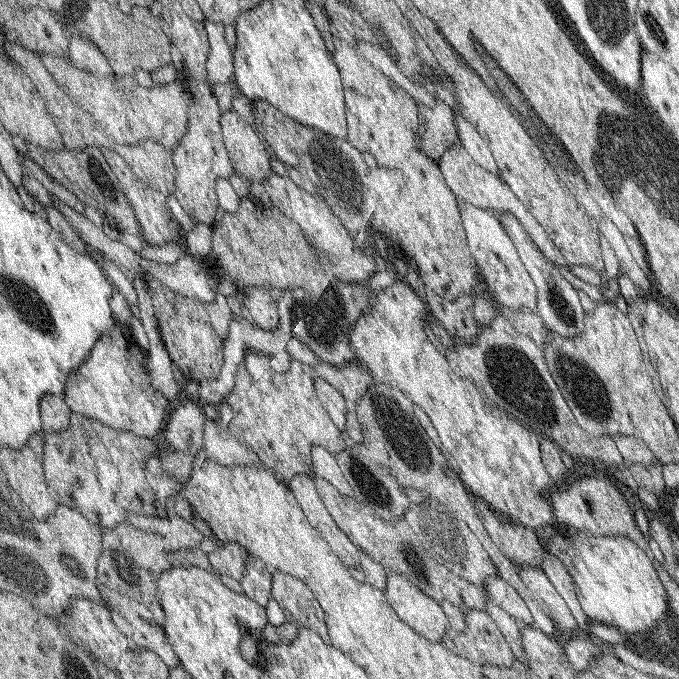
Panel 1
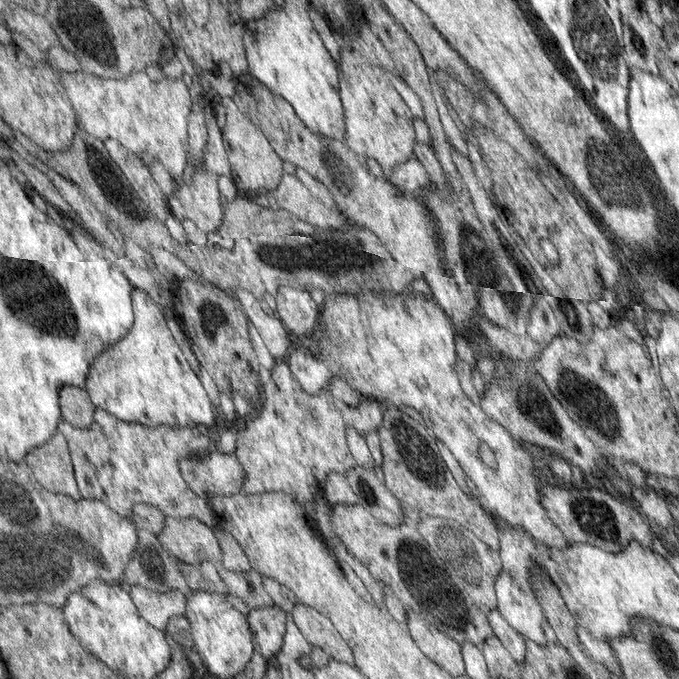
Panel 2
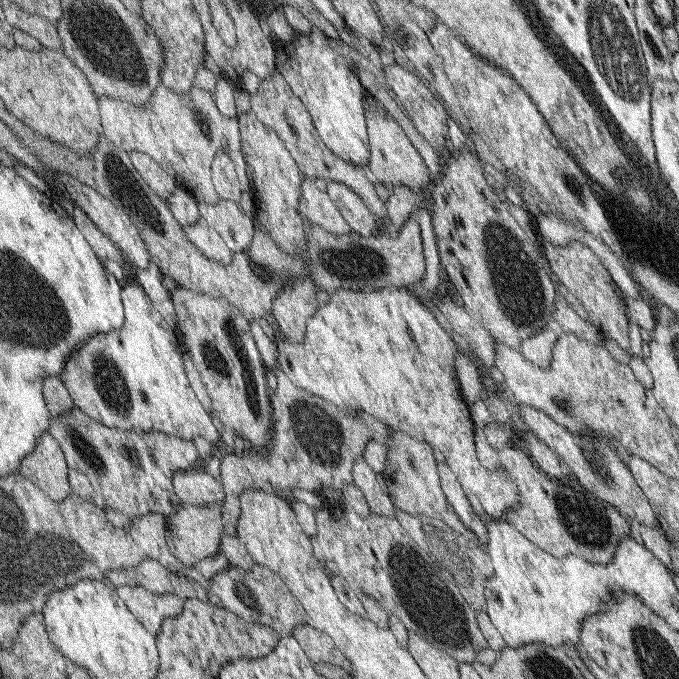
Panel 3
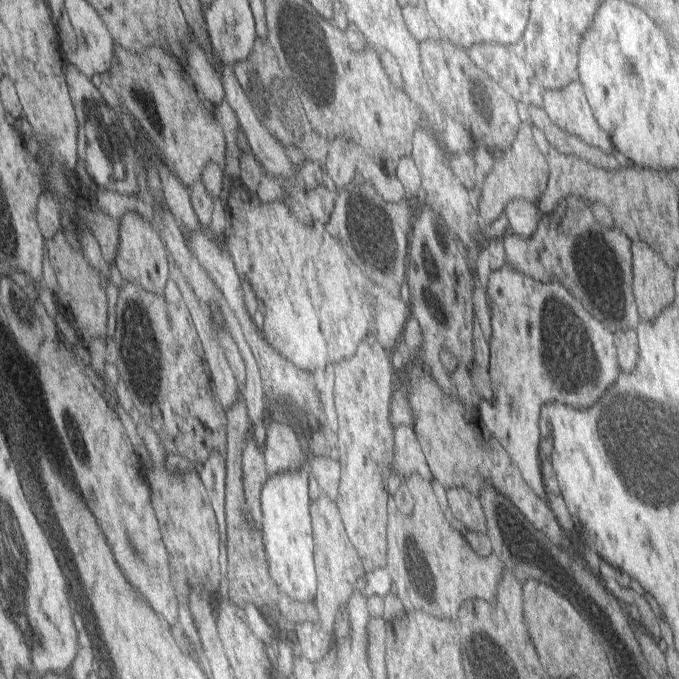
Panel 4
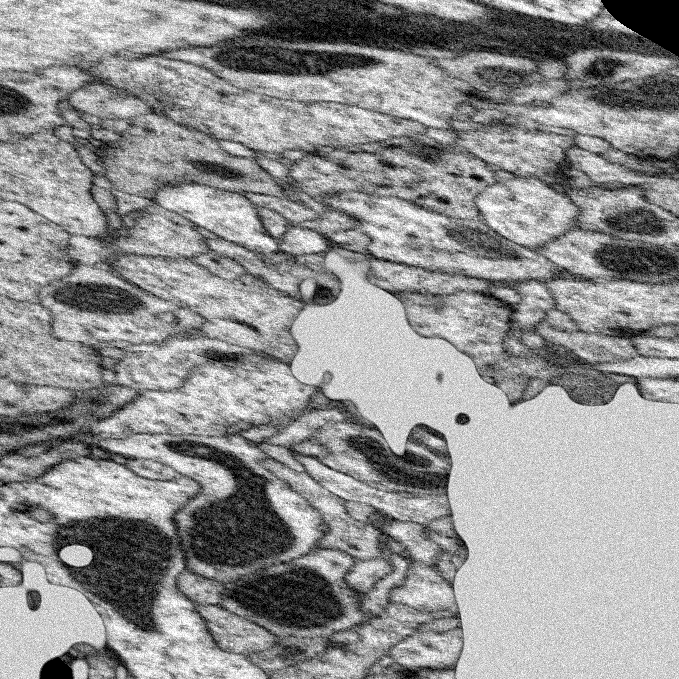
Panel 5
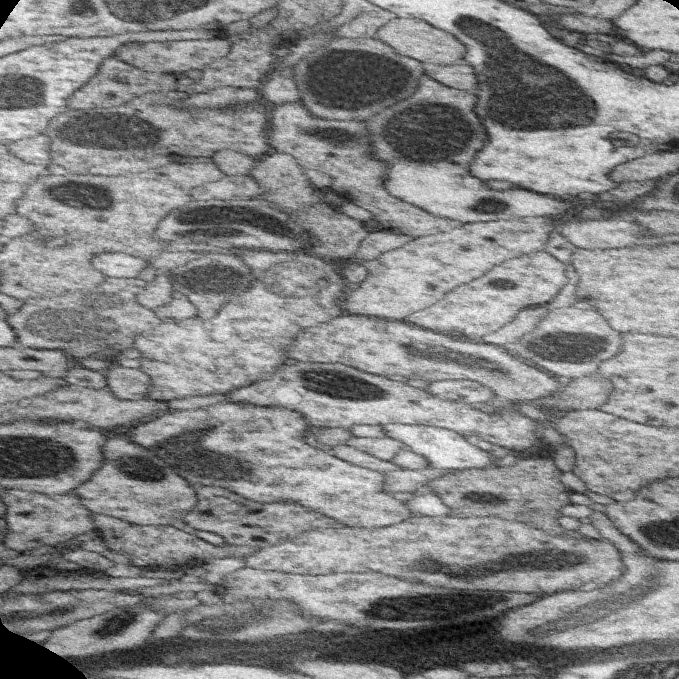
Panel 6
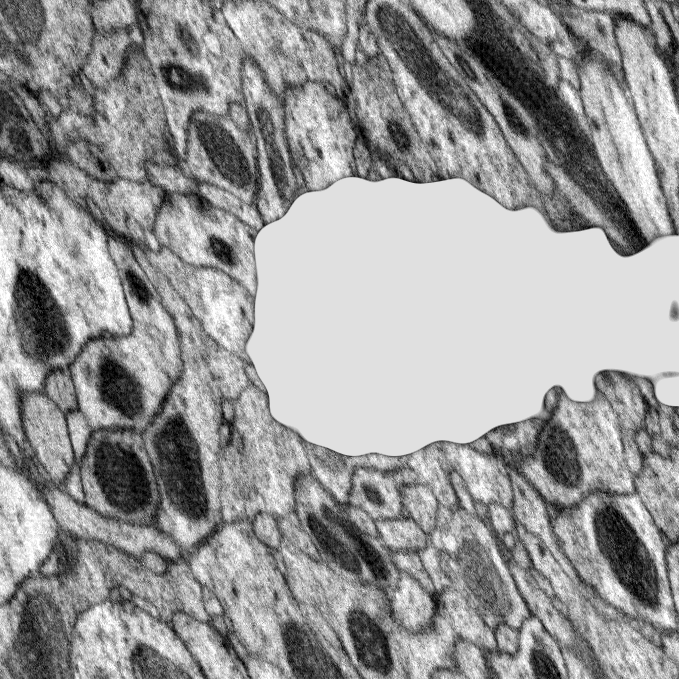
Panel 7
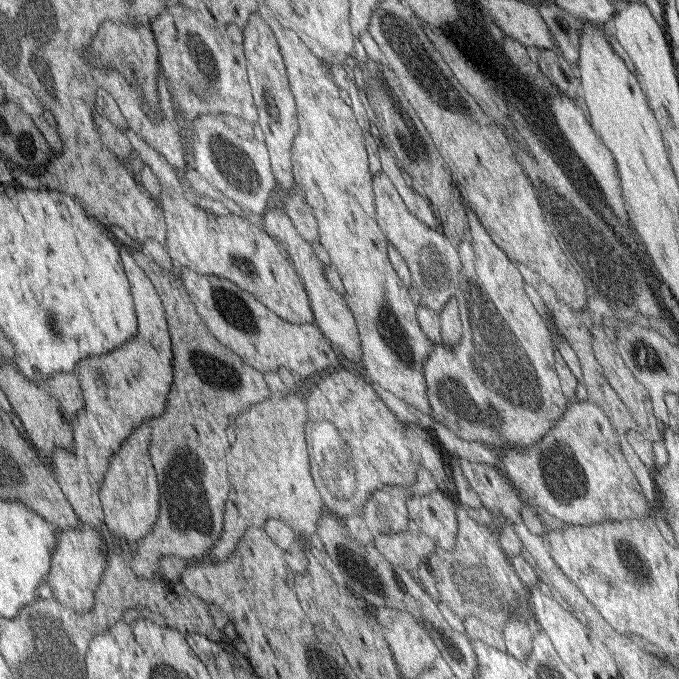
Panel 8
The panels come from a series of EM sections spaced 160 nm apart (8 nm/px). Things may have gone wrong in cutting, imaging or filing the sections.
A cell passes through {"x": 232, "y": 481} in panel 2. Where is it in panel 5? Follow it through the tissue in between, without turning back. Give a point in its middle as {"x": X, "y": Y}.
{"x": 363, "y": 577}

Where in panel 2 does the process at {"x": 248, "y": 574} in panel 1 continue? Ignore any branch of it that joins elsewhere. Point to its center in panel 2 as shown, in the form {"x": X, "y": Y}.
{"x": 268, "y": 626}

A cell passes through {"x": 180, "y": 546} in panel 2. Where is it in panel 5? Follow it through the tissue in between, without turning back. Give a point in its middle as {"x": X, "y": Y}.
{"x": 423, "y": 587}

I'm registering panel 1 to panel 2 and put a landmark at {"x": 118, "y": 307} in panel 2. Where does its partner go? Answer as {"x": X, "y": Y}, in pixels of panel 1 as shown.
{"x": 98, "y": 317}

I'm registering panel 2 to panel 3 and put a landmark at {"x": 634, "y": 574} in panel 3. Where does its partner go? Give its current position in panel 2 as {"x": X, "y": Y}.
{"x": 648, "y": 575}

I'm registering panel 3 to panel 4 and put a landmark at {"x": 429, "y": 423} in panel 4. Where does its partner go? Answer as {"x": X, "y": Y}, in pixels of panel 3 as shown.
{"x": 233, "y": 279}

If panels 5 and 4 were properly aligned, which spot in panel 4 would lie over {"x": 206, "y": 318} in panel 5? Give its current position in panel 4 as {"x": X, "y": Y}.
{"x": 381, "y": 457}

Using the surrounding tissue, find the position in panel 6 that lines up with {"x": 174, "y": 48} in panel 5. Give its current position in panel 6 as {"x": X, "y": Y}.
{"x": 533, "y": 606}

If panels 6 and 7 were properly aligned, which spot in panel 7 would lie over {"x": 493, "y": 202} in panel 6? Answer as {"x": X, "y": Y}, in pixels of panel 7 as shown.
{"x": 140, "y": 290}

